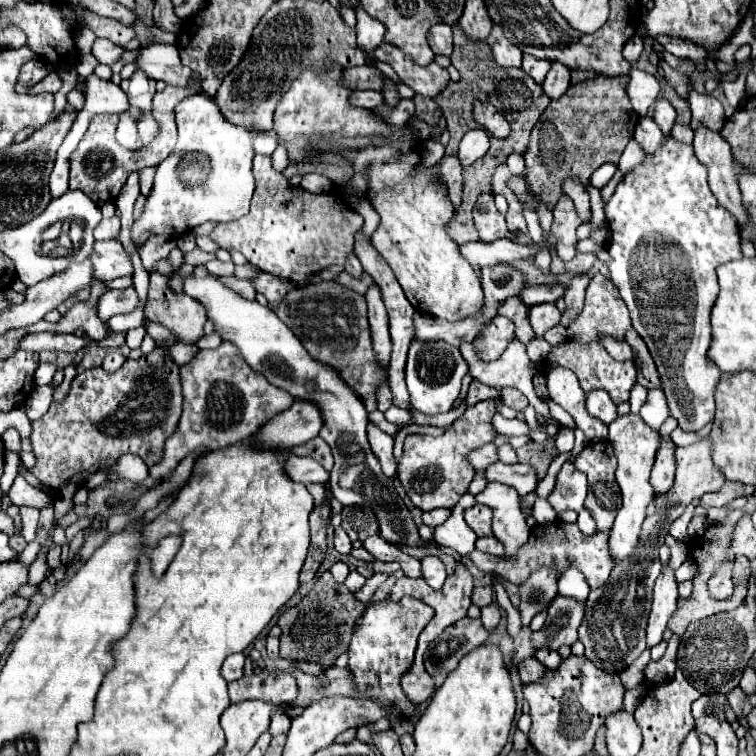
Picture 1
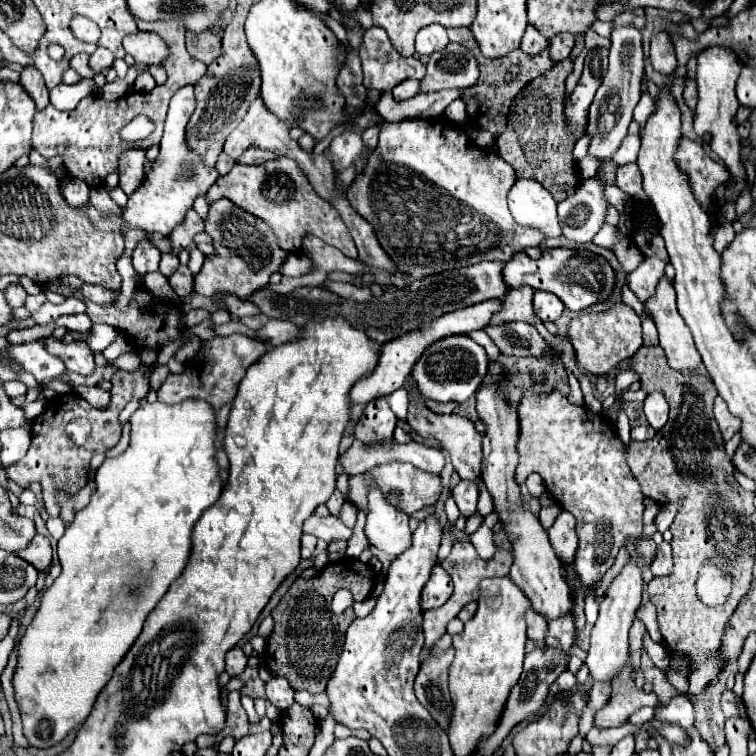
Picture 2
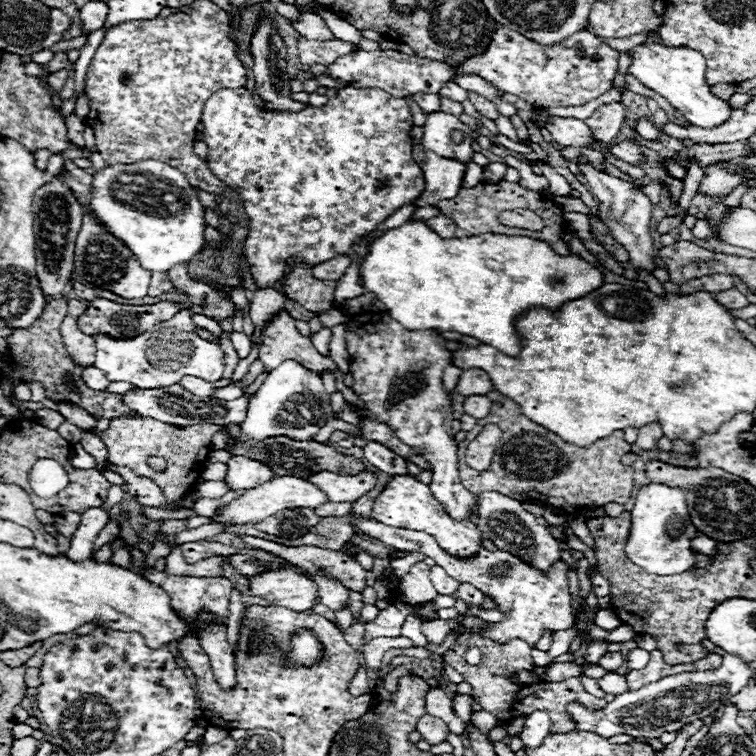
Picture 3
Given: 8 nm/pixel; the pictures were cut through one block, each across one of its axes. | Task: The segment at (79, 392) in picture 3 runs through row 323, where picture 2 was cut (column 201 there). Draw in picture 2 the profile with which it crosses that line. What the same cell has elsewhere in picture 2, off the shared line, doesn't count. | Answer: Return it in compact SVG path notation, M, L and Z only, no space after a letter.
M204 32L204 34L186 34L186 50L190 52L192 58L204 62L204 64L210 64L214 58L220 56L220 38L210 34L210 32Z

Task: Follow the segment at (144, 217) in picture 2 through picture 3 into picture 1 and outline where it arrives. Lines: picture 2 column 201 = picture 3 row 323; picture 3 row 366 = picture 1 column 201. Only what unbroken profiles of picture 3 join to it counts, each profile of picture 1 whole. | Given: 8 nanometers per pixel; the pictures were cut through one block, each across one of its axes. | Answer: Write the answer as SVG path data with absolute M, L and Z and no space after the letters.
M188 96L176 108L178 144L174 152L158 164L154 188L148 196L142 216L132 224L132 240L146 242L150 234L180 238L206 220L232 222L248 214L254 194L252 158L254 136L228 122L218 106L206 96Z

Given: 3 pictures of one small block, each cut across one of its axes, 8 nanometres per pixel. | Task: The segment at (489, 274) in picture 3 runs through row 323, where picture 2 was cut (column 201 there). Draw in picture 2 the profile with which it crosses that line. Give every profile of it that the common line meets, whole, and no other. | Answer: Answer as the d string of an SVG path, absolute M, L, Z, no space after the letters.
M188 398L180 404L162 404L158 400L148 402L148 404L140 406L130 418L130 446L120 456L106 458L104 464L96 470L96 478L94 478L96 490L90 498L90 504L84 510L76 512L76 520L66 528L64 536L58 540L58 558L60 558L60 564L62 564L62 574L42 594L40 608L38 608L34 620L28 624L26 634L20 640L20 648L18 648L18 668L16 668L16 674L14 674L14 688L16 688L16 702L18 702L18 708L20 708L20 714L22 714L22 722L24 722L24 736L28 738L30 746L50 748L50 746L62 742L72 728L76 728L80 722L84 722L88 718L96 696L106 686L114 668L120 664L124 654L130 650L130 646L138 638L138 634L144 626L144 620L156 608L160 598L168 592L170 584L186 568L190 552L192 552L192 540L190 540L192 528L198 522L198 518L202 516L202 512L206 508L210 508L212 504L216 504L216 500L222 494L220 466L216 462L216 438L218 438L218 434L220 434L220 428L218 428L218 422L216 422L216 410L204 400Z

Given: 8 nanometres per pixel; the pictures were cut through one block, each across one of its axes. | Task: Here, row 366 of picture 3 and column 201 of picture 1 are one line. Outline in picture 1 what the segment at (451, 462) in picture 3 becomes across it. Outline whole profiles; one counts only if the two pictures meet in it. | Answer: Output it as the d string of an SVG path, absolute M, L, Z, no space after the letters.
M222 342L216 350L200 350L188 364L180 368L182 376L182 394L184 394L184 412L178 424L176 434L166 440L164 458L160 464L150 468L150 476L156 482L164 482L176 470L180 460L188 456L198 446L208 446L210 450L226 448L252 436L260 426L264 426L272 416L288 410L294 398L268 384L264 376L252 372L244 360L240 360L232 344Z

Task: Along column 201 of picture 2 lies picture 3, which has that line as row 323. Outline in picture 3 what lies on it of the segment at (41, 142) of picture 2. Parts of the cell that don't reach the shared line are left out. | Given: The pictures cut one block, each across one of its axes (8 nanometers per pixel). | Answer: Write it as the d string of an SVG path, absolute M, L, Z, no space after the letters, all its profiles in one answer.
M68 300L68 314L60 326L62 328L60 334L64 338L64 346L68 350L68 356L78 366L92 366L94 358L96 358L94 340L90 336L86 336L78 326L78 316L84 314L86 308L88 306L80 300Z

